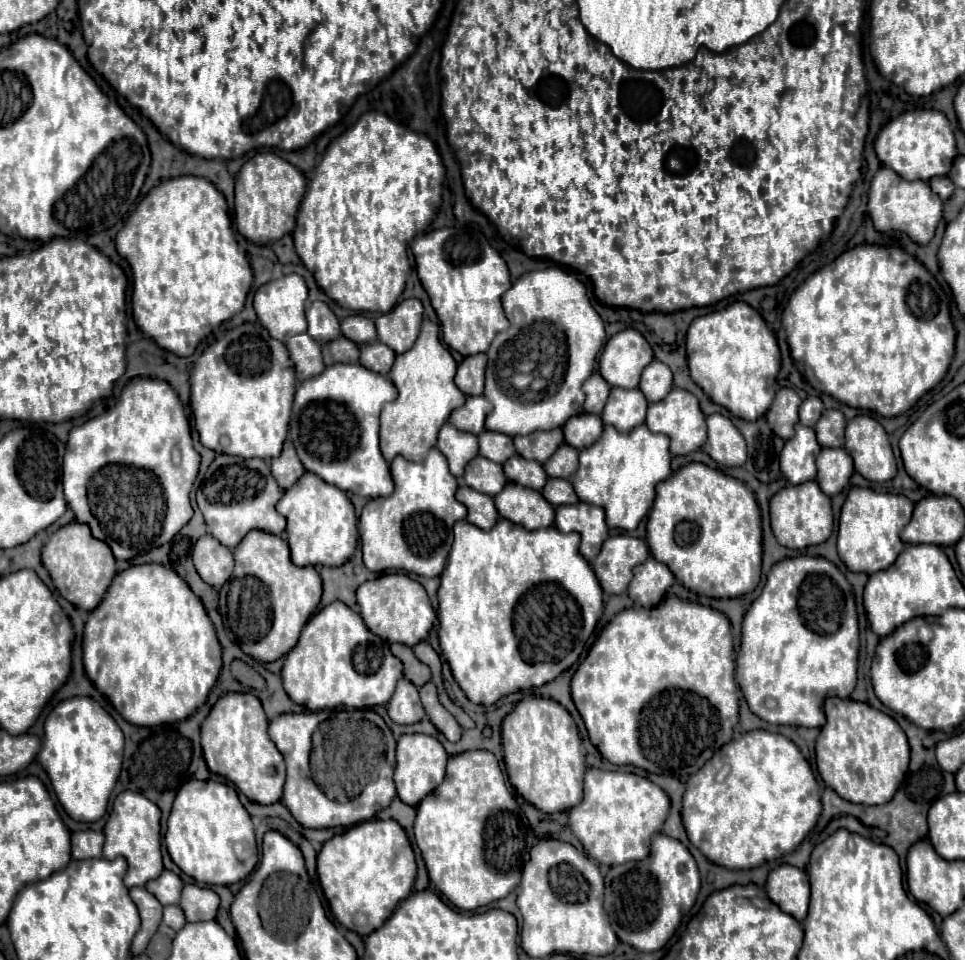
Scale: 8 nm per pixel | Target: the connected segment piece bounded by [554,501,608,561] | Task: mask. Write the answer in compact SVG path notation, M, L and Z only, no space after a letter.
M576 503L576 505L562 505L556 507L556 527L562 533L578 531L582 535L580 539L580 553L592 561L604 539L608 537L608 527L604 523L604 511L602 507L594 507L590 503Z

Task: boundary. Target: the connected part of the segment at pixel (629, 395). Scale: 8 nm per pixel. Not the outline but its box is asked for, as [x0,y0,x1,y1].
[600,387,648,433]

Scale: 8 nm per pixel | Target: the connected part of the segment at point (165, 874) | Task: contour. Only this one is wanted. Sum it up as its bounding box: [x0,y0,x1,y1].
[146,871,182,905]

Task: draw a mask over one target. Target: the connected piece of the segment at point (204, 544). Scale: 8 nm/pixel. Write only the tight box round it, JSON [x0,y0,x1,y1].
[192,535,234,589]

